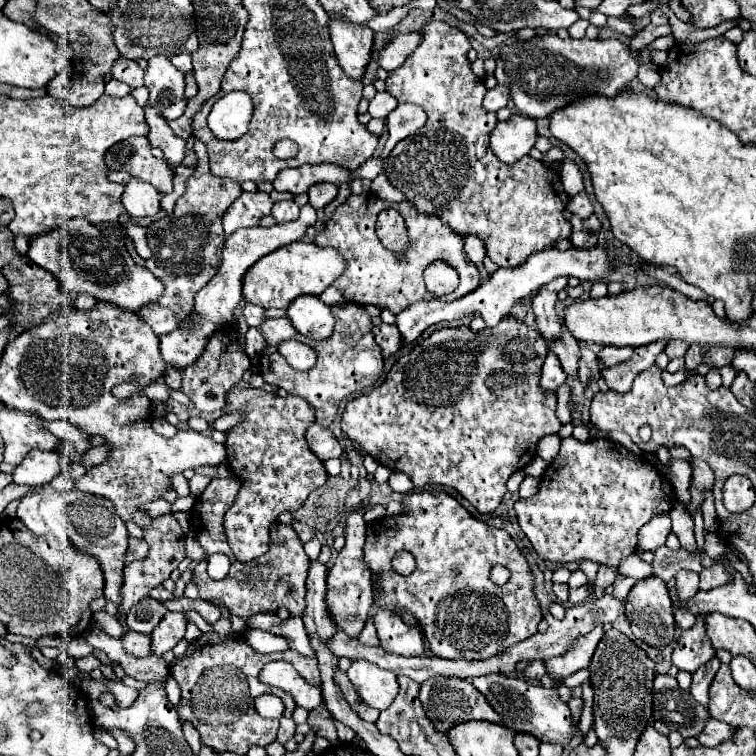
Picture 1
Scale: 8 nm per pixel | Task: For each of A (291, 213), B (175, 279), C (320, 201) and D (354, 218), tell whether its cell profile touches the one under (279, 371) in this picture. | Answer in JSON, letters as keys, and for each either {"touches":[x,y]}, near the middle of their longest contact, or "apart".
{"A":"apart","B":"apart","C":"apart","D":{"touches":[354,302]}}

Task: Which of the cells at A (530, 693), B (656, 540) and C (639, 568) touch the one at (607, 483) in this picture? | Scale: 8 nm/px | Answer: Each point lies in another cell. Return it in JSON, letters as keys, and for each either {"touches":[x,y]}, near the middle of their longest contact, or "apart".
{"A":"apart","B":{"touches":[646,523]},"C":{"touches":[623,558]}}

